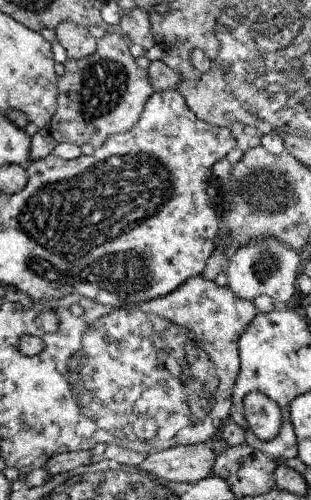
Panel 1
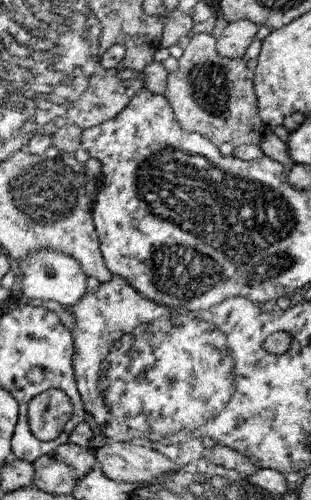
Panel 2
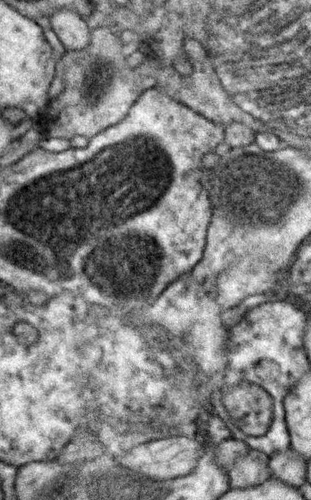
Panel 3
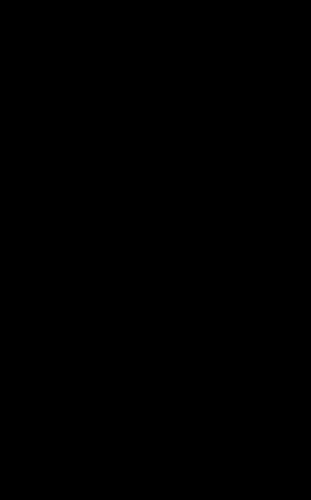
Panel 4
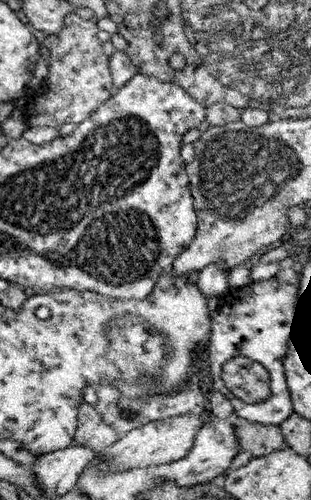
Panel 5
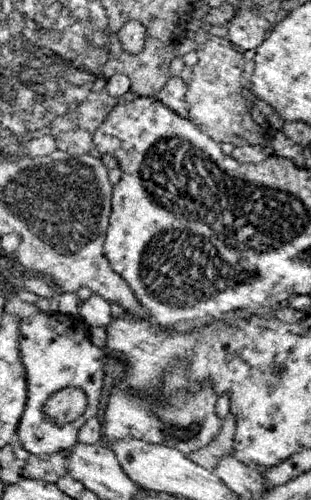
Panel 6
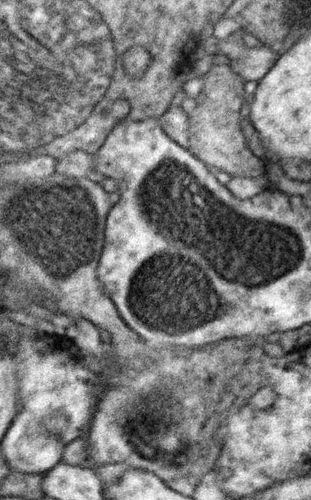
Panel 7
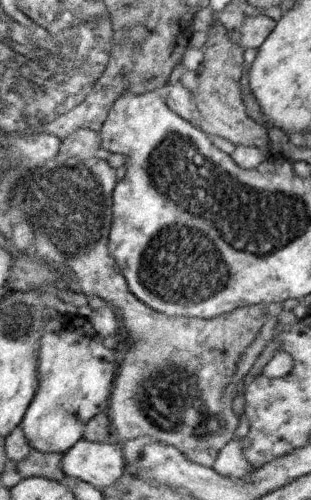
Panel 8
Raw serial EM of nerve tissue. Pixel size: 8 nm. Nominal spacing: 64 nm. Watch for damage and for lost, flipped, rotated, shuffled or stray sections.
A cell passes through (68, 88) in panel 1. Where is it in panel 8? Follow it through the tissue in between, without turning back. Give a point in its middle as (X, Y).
(219, 100)

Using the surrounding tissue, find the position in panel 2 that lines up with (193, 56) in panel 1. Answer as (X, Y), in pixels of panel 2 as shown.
(117, 56)

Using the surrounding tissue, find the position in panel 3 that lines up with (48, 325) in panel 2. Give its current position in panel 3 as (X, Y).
(255, 321)

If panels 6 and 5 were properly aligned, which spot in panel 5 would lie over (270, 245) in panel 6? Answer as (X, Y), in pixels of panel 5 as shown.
(28, 227)

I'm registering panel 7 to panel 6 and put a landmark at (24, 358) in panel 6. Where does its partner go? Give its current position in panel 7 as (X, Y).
(9, 377)

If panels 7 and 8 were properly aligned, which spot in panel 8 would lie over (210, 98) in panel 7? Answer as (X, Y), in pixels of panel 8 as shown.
(209, 69)

